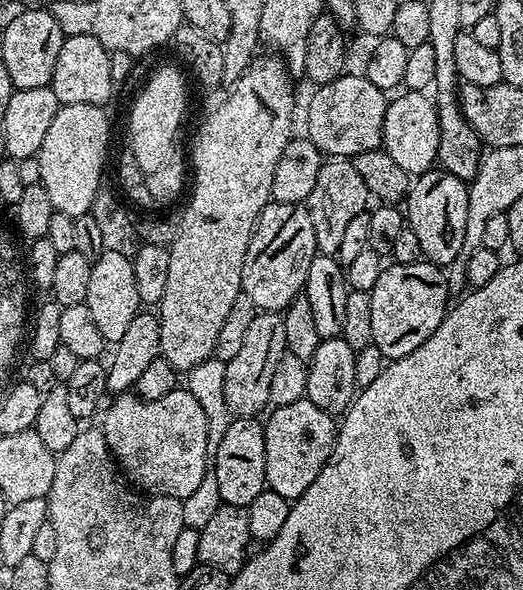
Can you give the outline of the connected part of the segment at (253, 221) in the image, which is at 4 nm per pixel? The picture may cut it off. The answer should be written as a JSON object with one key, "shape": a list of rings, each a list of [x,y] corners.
{"shape":[[[269,54],[273,56],[258,55],[247,66],[242,77],[242,85],[238,85],[238,89],[225,107],[221,108],[217,115],[208,123],[207,130],[198,131],[197,137],[197,153],[191,156],[191,190],[193,193],[189,196],[189,205],[185,208],[185,217],[180,218],[177,225],[177,237],[174,238],[169,253],[171,254],[171,271],[167,273],[167,290],[163,293],[159,305],[159,319],[161,322],[161,356],[171,362],[171,366],[176,368],[178,373],[187,374],[195,366],[199,366],[199,362],[210,359],[215,350],[215,342],[219,338],[219,330],[223,327],[223,322],[227,318],[227,313],[231,310],[231,306],[235,303],[235,298],[242,295],[241,290],[241,271],[243,270],[243,262],[245,255],[249,249],[249,243],[253,237],[253,227],[257,225],[257,219],[261,216],[265,205],[271,200],[271,178],[275,178],[275,165],[279,163],[279,157],[283,154],[283,146],[287,146],[289,140],[294,139],[293,132],[293,84],[291,73],[285,66],[285,61],[280,55]]]}

